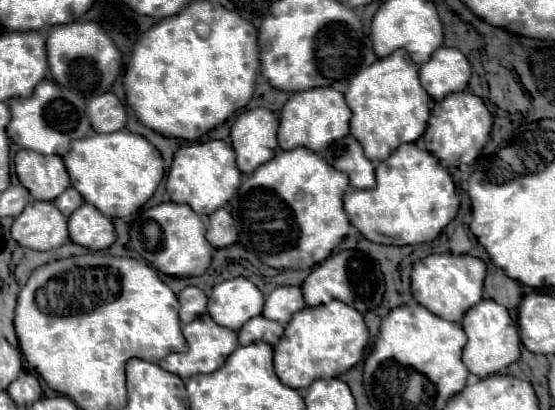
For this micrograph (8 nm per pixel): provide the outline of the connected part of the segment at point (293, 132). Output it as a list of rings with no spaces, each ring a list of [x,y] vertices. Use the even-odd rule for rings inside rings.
[[[312,88],[306,92],[296,92],[282,108],[278,144],[282,150],[292,150],[304,146],[312,152],[328,148],[334,140],[344,138],[350,132],[350,108],[346,106],[344,94],[334,88]]]

